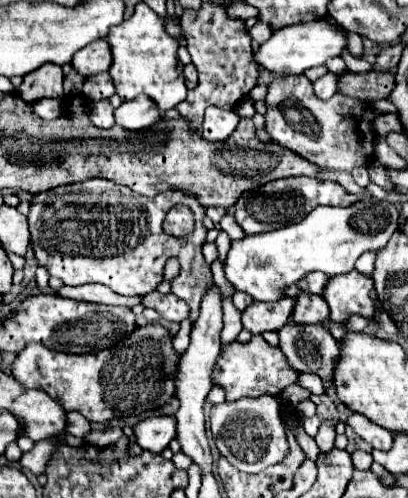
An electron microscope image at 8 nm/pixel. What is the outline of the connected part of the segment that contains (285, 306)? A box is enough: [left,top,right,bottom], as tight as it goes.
[241,298,295,334]

